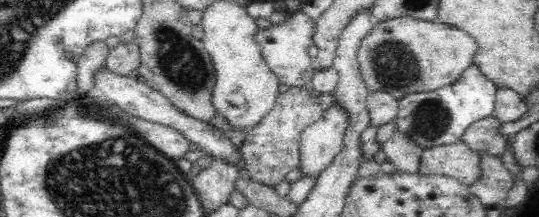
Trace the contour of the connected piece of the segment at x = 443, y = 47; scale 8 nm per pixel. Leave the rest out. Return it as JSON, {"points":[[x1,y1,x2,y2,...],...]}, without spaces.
{"points":[[402,16,385,22,376,22,372,33,364,39,358,49,358,59,369,91,384,90,400,99,414,92,436,91,437,88,444,87,444,84,455,82,461,73,472,65,476,50,475,39,460,27]]}

